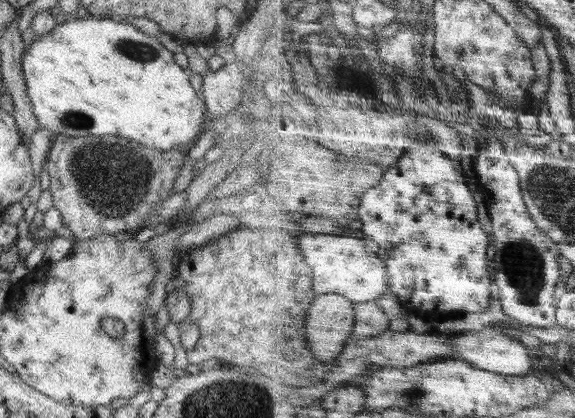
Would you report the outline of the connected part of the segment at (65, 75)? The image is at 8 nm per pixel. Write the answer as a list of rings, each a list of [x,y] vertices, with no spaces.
[[[87,17],[83,19],[73,19],[69,22],[65,21],[59,24],[43,36],[37,36],[36,40],[30,45],[29,49],[23,52],[23,62],[21,68],[24,71],[28,96],[33,104],[34,114],[38,117],[40,127],[47,128],[54,136],[63,134],[65,136],[85,137],[95,134],[95,136],[103,136],[103,134],[115,134],[121,138],[129,138],[132,142],[139,142],[142,146],[149,147],[153,150],[168,152],[174,149],[189,150],[200,135],[205,132],[209,117],[204,97],[201,93],[195,92],[195,88],[191,86],[189,76],[185,74],[185,70],[173,57],[174,52],[168,50],[157,37],[148,36],[141,30],[137,29],[133,24],[121,22],[119,19],[98,19],[95,17]]]

